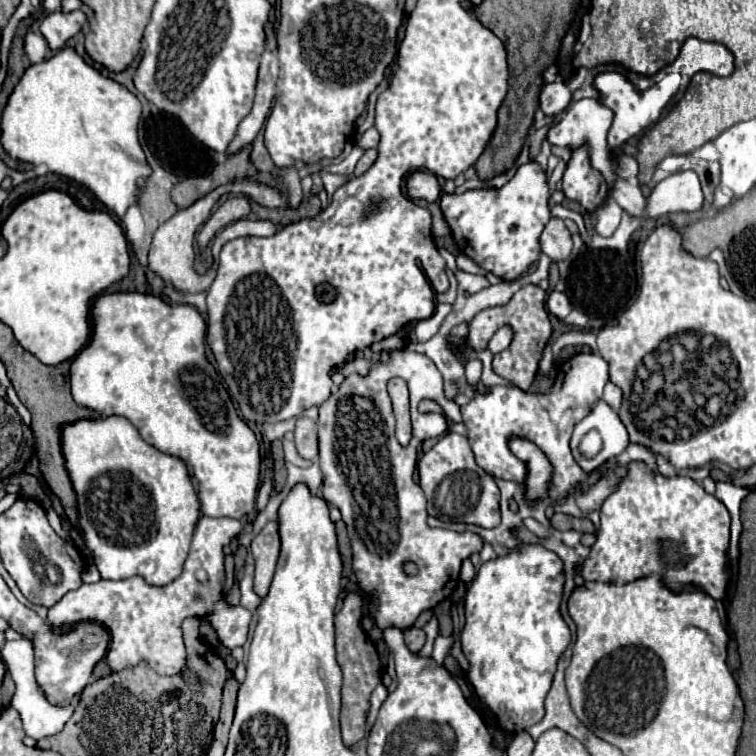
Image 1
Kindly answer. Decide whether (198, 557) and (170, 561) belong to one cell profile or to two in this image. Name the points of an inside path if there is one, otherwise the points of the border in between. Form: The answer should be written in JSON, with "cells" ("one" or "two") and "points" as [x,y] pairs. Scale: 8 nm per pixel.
{"cells":"two","points":[[102,579],[124,580],[133,576],[142,576],[153,586],[166,586],[181,575],[191,547],[195,526],[202,515]]}

